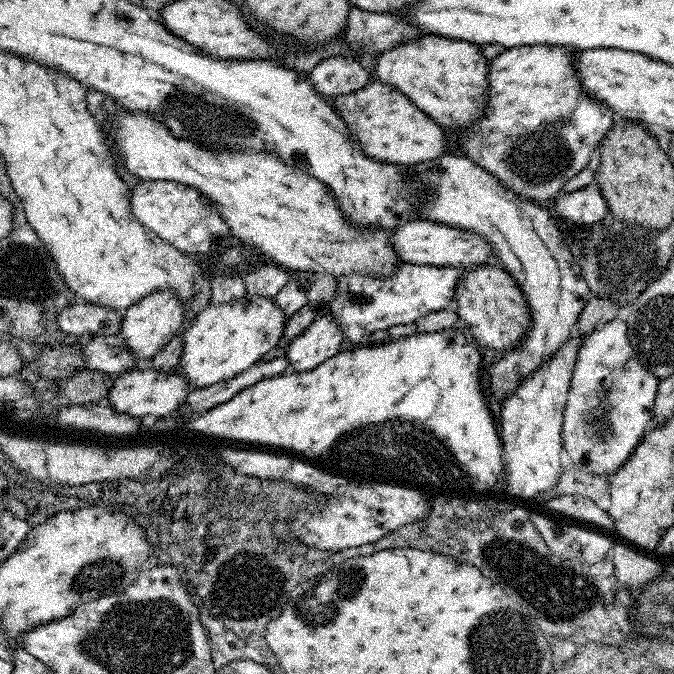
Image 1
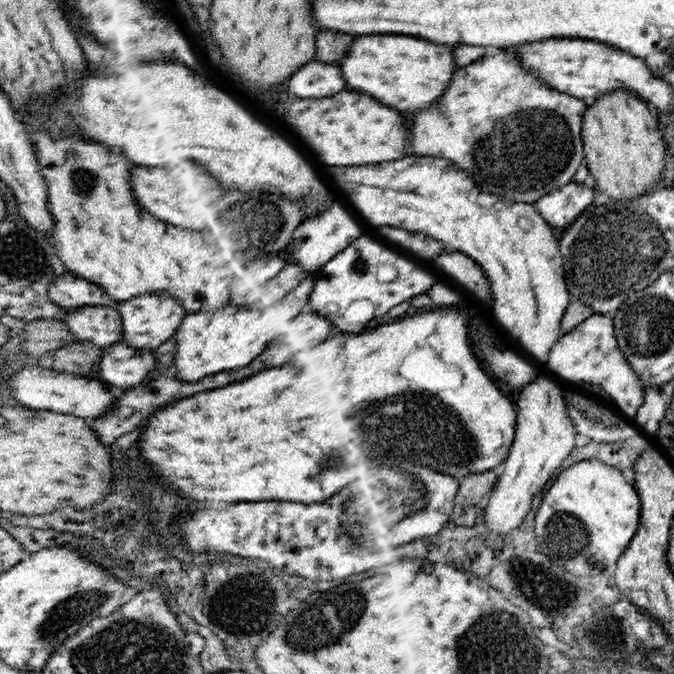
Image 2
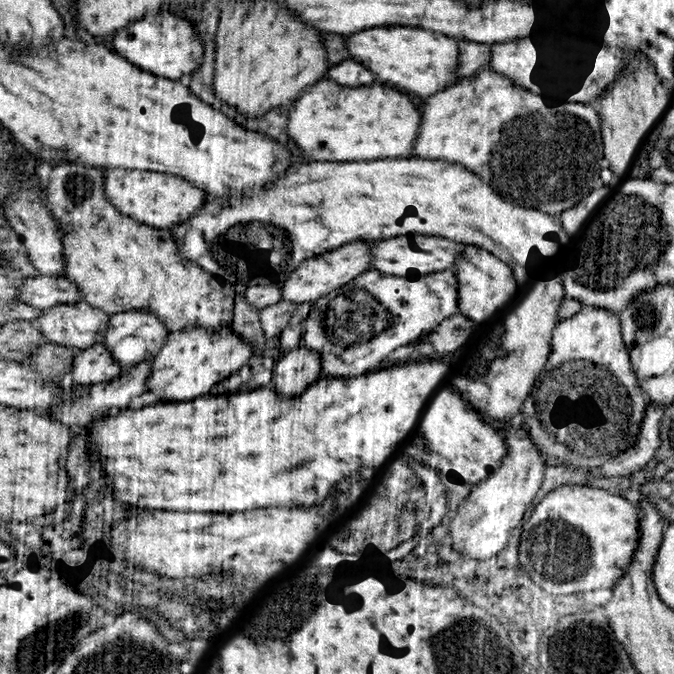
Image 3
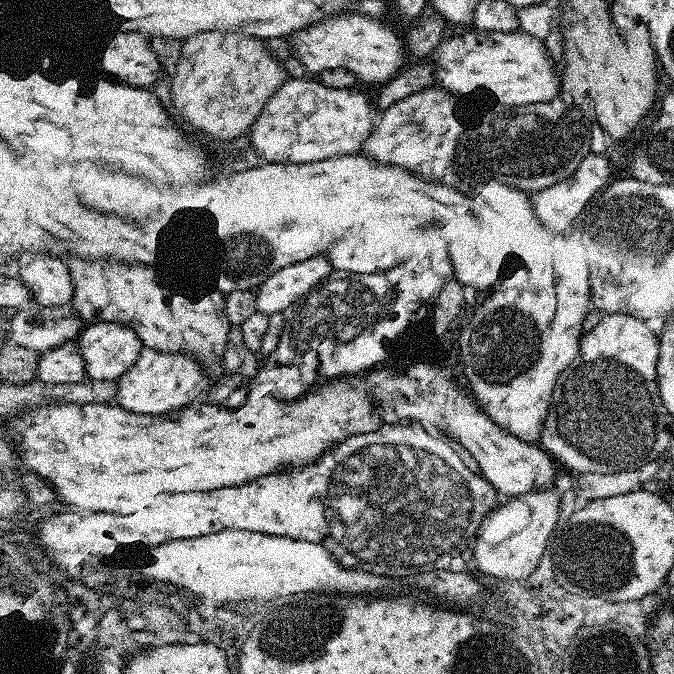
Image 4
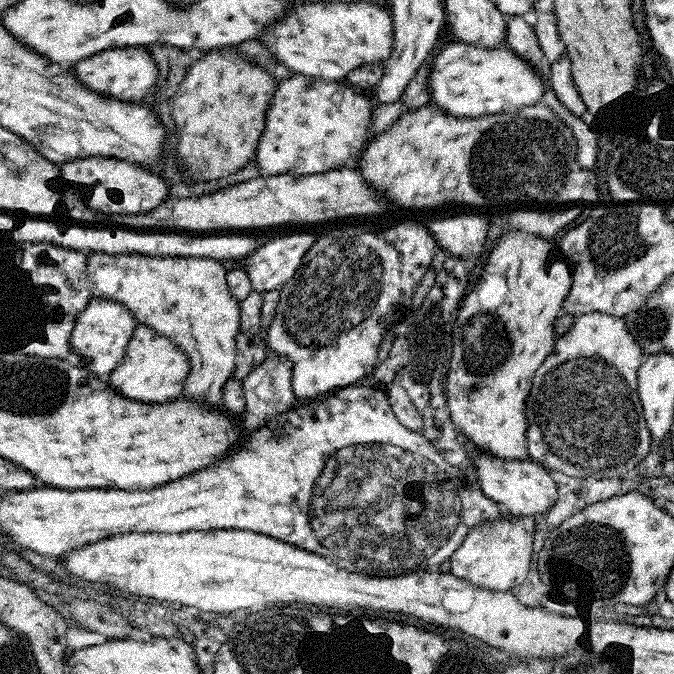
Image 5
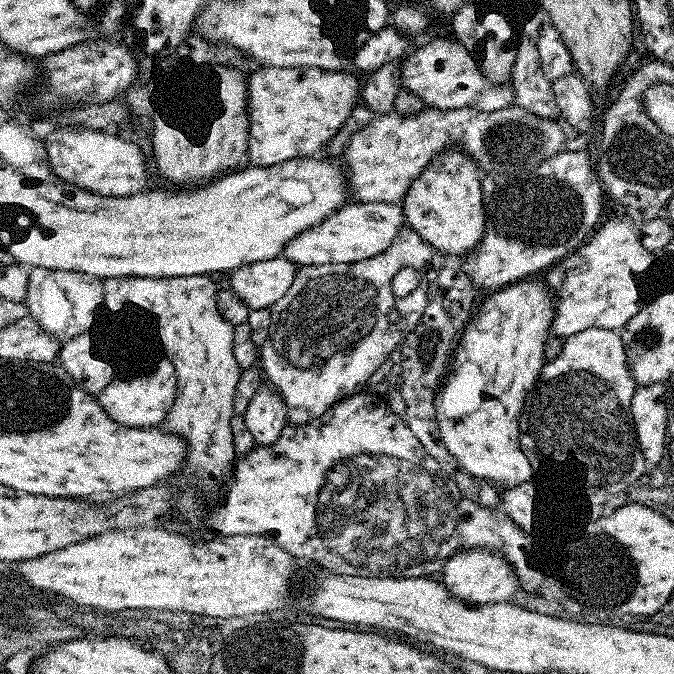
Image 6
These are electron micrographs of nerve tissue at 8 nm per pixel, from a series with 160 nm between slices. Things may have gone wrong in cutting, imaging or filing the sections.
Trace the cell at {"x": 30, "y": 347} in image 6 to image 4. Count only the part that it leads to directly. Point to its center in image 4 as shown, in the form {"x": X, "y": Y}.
{"x": 63, "y": 364}

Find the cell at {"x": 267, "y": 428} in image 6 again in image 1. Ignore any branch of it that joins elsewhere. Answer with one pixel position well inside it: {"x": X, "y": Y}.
{"x": 324, "y": 339}

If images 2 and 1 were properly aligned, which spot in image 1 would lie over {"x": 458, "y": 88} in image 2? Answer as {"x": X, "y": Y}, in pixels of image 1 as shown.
{"x": 473, "y": 88}

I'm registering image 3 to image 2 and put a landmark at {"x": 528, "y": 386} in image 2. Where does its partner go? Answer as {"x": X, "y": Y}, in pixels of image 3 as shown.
{"x": 504, "y": 400}

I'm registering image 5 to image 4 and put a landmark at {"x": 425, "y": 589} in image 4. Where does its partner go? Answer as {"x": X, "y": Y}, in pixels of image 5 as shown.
{"x": 407, "y": 593}

